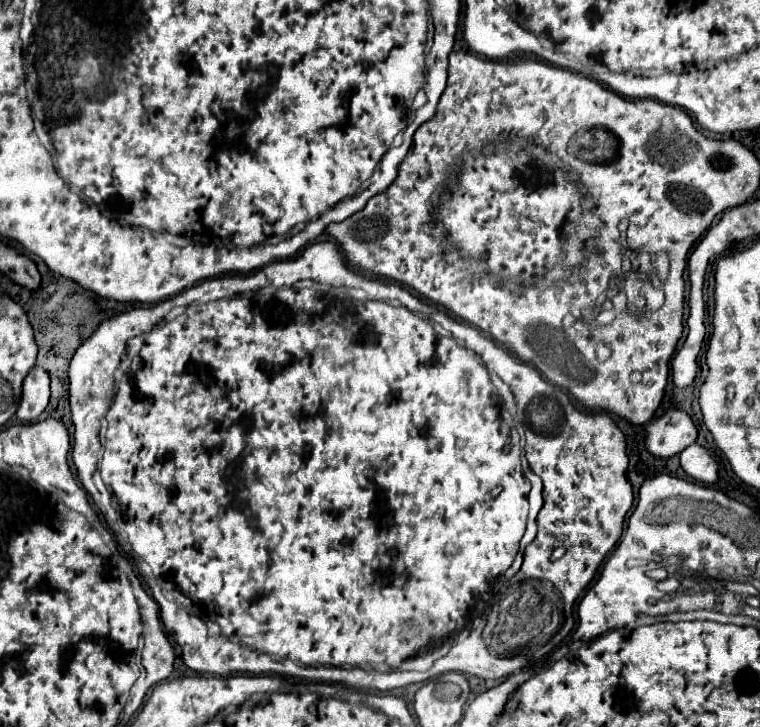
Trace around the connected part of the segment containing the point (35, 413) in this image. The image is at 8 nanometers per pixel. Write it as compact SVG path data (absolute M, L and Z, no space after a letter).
M32 368L22 384L22 400L18 406L18 420L34 422L48 406L50 400L50 380L48 372L42 368Z

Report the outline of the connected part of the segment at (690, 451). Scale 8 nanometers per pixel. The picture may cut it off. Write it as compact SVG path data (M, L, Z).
M692 444L680 454L680 466L690 478L698 482L714 484L718 480L718 464L700 444Z

